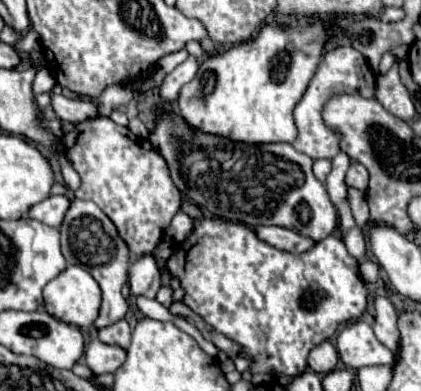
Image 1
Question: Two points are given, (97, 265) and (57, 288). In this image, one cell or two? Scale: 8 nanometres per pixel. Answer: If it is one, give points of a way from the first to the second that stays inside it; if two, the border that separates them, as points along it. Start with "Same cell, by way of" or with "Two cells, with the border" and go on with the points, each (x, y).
Two cells, with the border (68, 265), (81, 266), (83, 270), (87, 270), (101, 287), (102, 304), (93, 328)

